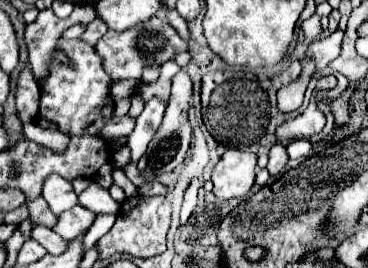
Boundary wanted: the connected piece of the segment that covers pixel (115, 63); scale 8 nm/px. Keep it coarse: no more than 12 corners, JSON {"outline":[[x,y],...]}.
{"outline":[[159,16],[127,32],[107,32],[95,46],[113,80],[143,82],[187,50]]}

